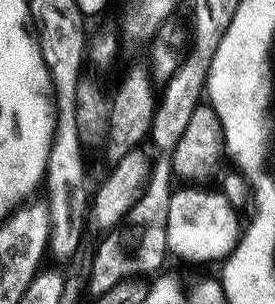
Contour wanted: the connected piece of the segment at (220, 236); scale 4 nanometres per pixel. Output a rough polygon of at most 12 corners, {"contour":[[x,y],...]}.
{"contour":[[214,188],[175,189],[167,251],[221,263],[244,229]]}

